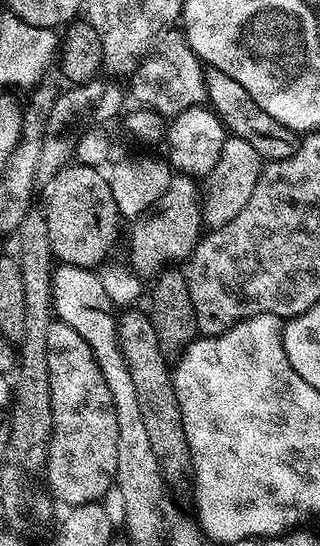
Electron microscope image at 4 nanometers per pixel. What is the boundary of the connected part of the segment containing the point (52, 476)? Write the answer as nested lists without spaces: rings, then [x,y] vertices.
[[[64,348],[62,354],[64,354],[62,360],[52,360],[48,364],[50,402],[52,403],[50,442],[56,445],[56,448],[53,448],[51,444],[47,445],[46,484],[48,488],[56,484],[56,491],[52,496],[60,492],[60,497],[64,496],[60,502],[61,505],[68,506],[71,500],[76,500],[79,504],[91,504],[88,496],[96,498],[96,492],[100,492],[103,497],[107,497],[113,491],[116,479],[118,444],[114,398],[111,396],[111,386],[103,378],[92,352],[86,360],[72,358],[70,348]]]

